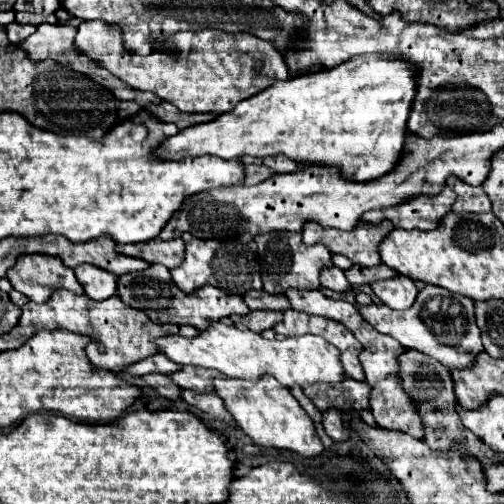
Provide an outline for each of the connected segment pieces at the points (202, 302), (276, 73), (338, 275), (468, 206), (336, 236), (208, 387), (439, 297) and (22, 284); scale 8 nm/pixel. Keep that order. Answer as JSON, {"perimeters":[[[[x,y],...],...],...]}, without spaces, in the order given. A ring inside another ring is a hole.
{"perimeters":[[[[150,265],[140,273],[126,273],[118,277],[118,297],[124,305],[146,313],[154,323],[178,323],[192,325],[196,329],[206,329],[206,321],[220,321],[222,317],[230,317],[234,313],[246,315],[250,309],[244,305],[240,295],[226,293],[218,287],[204,285],[192,293],[182,293],[164,265]]],[[[216,29],[176,33],[162,41],[160,49],[154,49],[148,57],[130,57],[130,61],[106,61],[106,69],[110,69],[116,77],[120,77],[134,89],[156,93],[162,101],[168,101],[174,107],[182,109],[182,113],[226,113],[234,109],[236,103],[240,103],[242,99],[268,89],[274,81],[288,79],[288,69],[282,61],[282,55],[268,41],[244,33],[244,45],[240,45],[234,37],[238,35]]],[[[322,267],[322,271],[320,271],[320,285],[328,287],[328,289],[334,289],[338,293],[350,289],[350,283],[344,277],[344,271],[338,269],[338,267]]],[[[454,175],[446,179],[446,185],[452,187],[458,195],[456,203],[452,205],[452,211],[456,211],[456,213],[486,213],[486,211],[490,211],[490,199],[480,187],[466,185],[464,181],[460,181]]],[[[382,221],[380,225],[358,223],[352,231],[338,231],[324,227],[324,233],[318,233],[318,241],[306,241],[306,243],[310,245],[324,243],[332,253],[346,255],[356,265],[374,267],[380,263],[378,243],[384,239],[388,231],[390,231],[390,221]]],[[[182,367],[180,371],[170,373],[168,377],[180,385],[182,389],[194,389],[194,391],[212,391],[212,379],[218,377],[220,373],[204,367]]],[[[426,285],[426,293],[420,293],[416,303],[408,309],[396,311],[382,303],[356,303],[360,315],[370,321],[374,329],[394,337],[402,347],[418,349],[438,359],[448,369],[462,369],[472,363],[474,353],[482,351],[478,327],[474,325],[474,301],[464,295],[454,295],[442,287]]],[[[22,255],[16,265],[6,273],[12,287],[24,293],[30,301],[42,303],[50,297],[52,291],[64,287],[72,293],[82,293],[74,271],[64,267],[58,257],[46,255]]]]}

